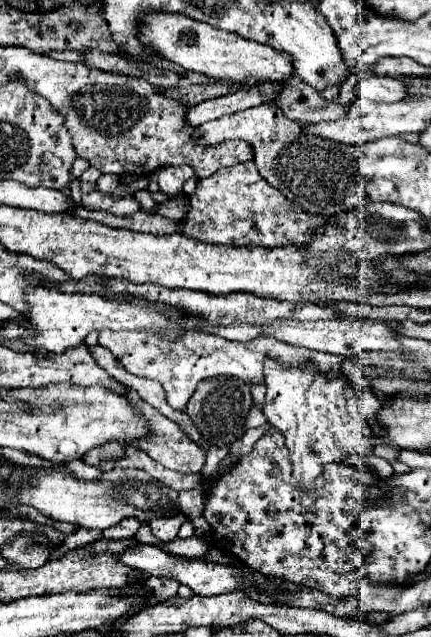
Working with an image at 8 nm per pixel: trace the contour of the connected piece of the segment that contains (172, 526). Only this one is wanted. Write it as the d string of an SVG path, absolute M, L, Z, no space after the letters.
M177 513L173 517L157 517L149 521L149 527L153 531L153 535L161 541L173 541L177 537L177 531L179 527L189 521L187 515L183 513Z

